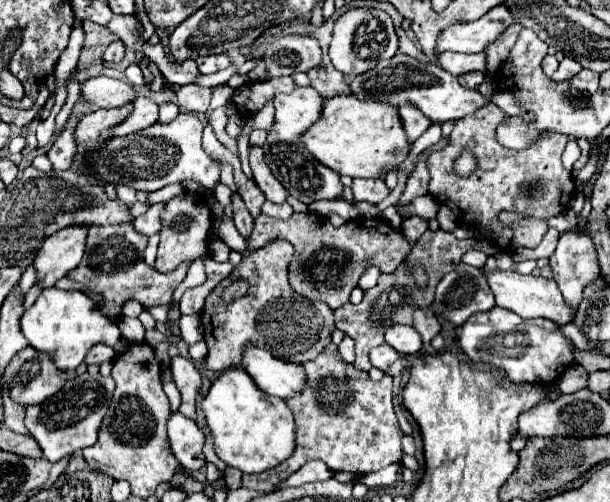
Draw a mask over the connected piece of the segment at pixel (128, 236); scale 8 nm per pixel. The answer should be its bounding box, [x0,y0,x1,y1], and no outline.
[68,225,188,319]

